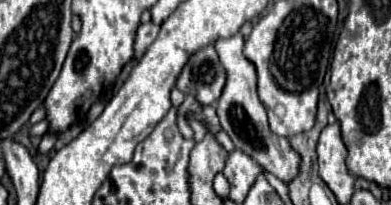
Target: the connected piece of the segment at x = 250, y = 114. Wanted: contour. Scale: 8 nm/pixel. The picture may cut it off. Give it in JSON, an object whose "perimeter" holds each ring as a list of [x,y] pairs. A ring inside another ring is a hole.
{"perimeter":[[[236,34],[232,38],[216,40],[216,52],[220,56],[222,66],[228,72],[228,82],[226,82],[224,92],[222,92],[218,106],[216,106],[220,124],[228,132],[228,136],[232,138],[232,142],[238,150],[246,152],[258,166],[262,166],[262,170],[274,174],[284,184],[288,184],[300,174],[302,158],[290,146],[288,138],[280,138],[280,136],[272,134],[272,130],[268,130],[268,116],[266,116],[266,110],[256,94],[256,70],[242,54],[242,48],[244,48],[244,40],[240,34]]]}

